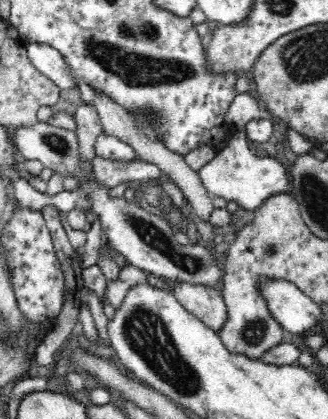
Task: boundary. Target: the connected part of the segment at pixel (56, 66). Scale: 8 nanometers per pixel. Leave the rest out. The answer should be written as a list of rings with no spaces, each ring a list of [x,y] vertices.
[[[25,43],[25,51],[34,66],[60,88],[69,89],[77,85],[77,79],[65,66],[63,57],[53,47],[40,43]]]

